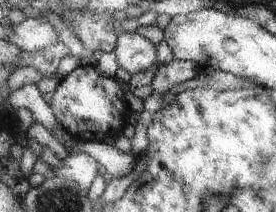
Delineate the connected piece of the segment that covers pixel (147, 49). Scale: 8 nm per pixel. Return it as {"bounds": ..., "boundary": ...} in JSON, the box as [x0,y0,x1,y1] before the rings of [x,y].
{"bounds":[115,32,158,76],"boundary":[[[120,32],[115,53],[121,68],[131,76],[158,64],[156,45],[136,32]]]}

